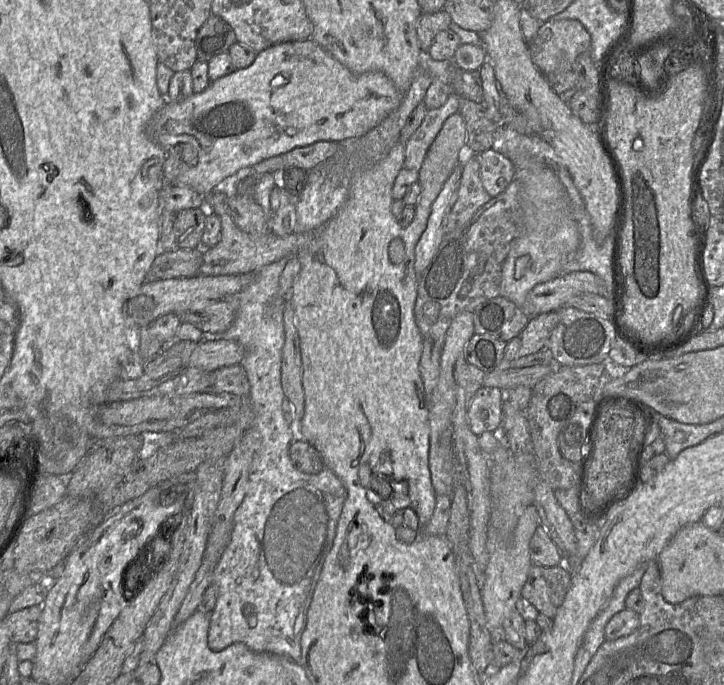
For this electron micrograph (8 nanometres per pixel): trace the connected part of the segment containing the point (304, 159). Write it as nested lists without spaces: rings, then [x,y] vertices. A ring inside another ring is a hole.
[[[319,141],[308,146],[295,148],[282,154],[284,169],[301,168],[310,171],[328,158],[334,156],[339,147],[339,142]]]

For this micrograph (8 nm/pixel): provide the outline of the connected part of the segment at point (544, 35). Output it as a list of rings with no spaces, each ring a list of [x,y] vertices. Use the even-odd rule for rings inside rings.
[[[577,20],[546,21],[528,44],[531,59],[544,75],[572,70],[576,58],[590,52],[591,36]]]

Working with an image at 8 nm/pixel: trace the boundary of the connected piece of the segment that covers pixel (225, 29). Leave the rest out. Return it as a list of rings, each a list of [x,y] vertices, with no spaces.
[[[211,14],[197,34],[197,58],[209,62],[217,55],[228,52],[236,42],[233,28],[221,17]]]

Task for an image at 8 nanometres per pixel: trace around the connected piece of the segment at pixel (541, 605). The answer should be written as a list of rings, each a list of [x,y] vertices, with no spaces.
[[[532,565],[522,596],[536,609],[553,619],[570,588],[572,574],[561,566]]]

